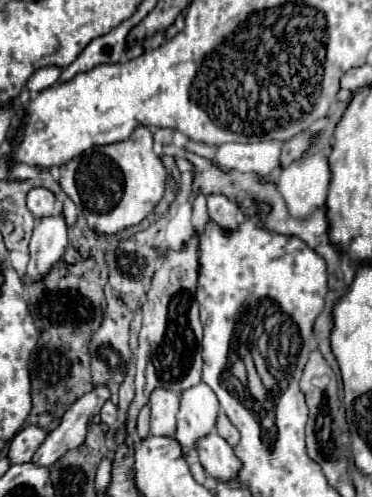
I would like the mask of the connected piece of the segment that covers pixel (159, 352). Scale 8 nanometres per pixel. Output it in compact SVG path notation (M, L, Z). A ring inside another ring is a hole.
M193 236L193 240L187 244L187 248L169 252L163 262L159 264L153 282L147 290L147 298L143 304L143 328L139 332L139 346L135 350L135 362L137 362L137 376L135 376L135 398L129 408L129 420L127 420L127 444L131 448L131 442L137 438L135 432L135 420L139 410L149 402L149 394L155 388L165 388L173 392L183 392L195 384L201 382L201 340L203 340L203 326L199 322L199 304L197 304L197 270L199 270L199 258L197 258L197 246L199 238Z

